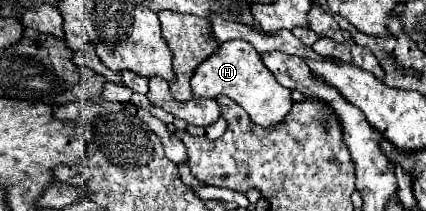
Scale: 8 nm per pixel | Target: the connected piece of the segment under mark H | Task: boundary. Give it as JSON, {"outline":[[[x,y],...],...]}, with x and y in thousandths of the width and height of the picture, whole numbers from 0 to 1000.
{"outline":[[[540,190],[512,218],[507,256],[488,265],[460,332],[446,379],[451,436],[460,455],[507,464],[507,445],[526,445],[545,464],[554,493],[563,493],[592,578],[610,597],[643,597],[648,578],[667,569],[685,502],[681,427],[657,408],[638,351],[629,351],[629,322],[610,294],[606,246],[596,218],[582,218],[573,190]]]}

